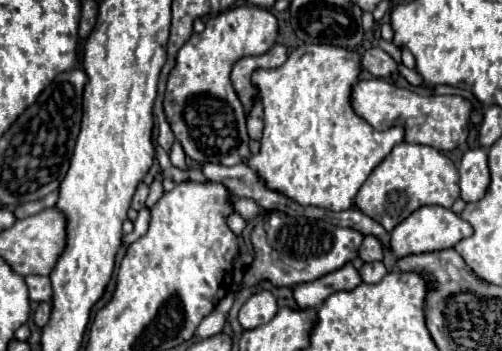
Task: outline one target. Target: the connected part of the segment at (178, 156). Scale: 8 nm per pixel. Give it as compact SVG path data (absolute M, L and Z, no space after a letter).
M174 142L174 144L172 144L170 160L172 160L174 166L178 166L178 168L186 168L186 156L184 156L184 150L182 150L180 142Z

